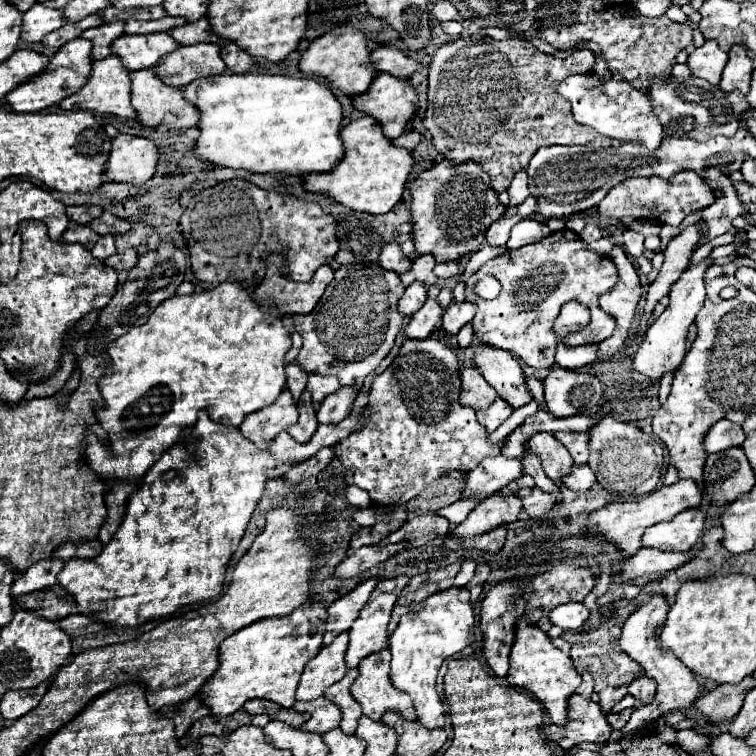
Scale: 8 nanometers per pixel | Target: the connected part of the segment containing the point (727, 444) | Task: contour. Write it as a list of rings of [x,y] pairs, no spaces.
[[[721,419],[705,433],[703,447],[707,455],[713,455],[713,453],[721,453],[731,447],[739,447],[743,441],[745,441],[745,435],[743,435],[741,425]]]

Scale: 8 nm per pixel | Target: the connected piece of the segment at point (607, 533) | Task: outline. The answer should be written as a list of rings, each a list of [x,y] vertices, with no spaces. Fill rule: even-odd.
[[[681,479],[675,485],[669,487],[661,487],[649,495],[645,495],[639,501],[625,501],[625,503],[611,503],[605,505],[597,511],[593,511],[587,519],[587,531],[589,533],[597,533],[603,535],[607,541],[615,543],[619,549],[623,549],[623,557],[631,557],[633,553],[637,553],[641,549],[641,537],[645,533],[647,527],[661,523],[661,521],[669,521],[673,519],[681,509],[689,509],[689,507],[699,507],[703,501],[703,493],[699,489],[699,485],[691,479]]]

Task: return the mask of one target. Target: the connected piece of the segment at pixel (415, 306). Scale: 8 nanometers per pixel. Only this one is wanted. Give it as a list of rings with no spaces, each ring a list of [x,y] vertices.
[[[411,283],[407,289],[405,289],[405,293],[403,293],[403,297],[399,299],[399,305],[397,305],[397,311],[401,311],[403,315],[407,315],[407,317],[411,317],[415,311],[419,311],[421,307],[423,307],[423,303],[427,301],[427,291],[425,291],[425,285],[421,285],[421,283]]]

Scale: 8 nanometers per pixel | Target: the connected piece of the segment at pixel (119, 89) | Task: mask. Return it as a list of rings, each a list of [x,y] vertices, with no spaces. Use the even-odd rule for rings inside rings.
[[[109,55],[109,57],[93,63],[93,71],[91,71],[91,77],[89,77],[87,85],[81,91],[77,91],[77,93],[69,95],[67,99],[63,99],[61,101],[61,109],[63,111],[87,109],[87,111],[95,111],[95,113],[109,113],[109,115],[135,119],[137,113],[131,107],[129,99],[131,99],[131,77],[129,77],[129,71],[123,67],[123,63],[115,55]]]

